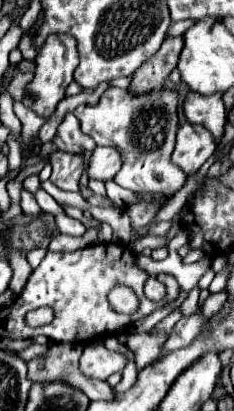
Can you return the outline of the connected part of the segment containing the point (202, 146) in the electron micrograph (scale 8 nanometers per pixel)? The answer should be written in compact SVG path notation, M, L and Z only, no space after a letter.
M184 124L178 130L172 162L178 164L188 174L196 172L214 152L216 152L214 136L210 136L206 128L196 124Z

